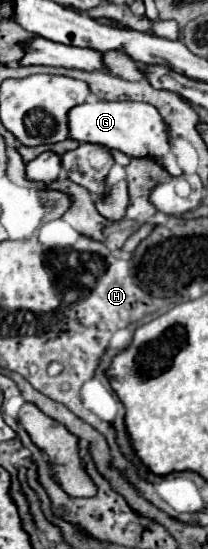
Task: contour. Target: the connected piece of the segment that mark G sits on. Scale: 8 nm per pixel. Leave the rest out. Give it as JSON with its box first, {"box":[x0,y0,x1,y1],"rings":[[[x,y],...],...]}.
{"box":[67,100,183,176],"rings":[[[87,100],[79,106],[73,106],[67,114],[69,138],[79,144],[101,144],[105,148],[121,150],[123,154],[137,158],[137,156],[157,156],[157,160],[169,170],[173,176],[181,176],[183,170],[177,164],[175,154],[169,146],[167,126],[159,116],[157,108],[145,102],[107,102],[107,100]]]}

